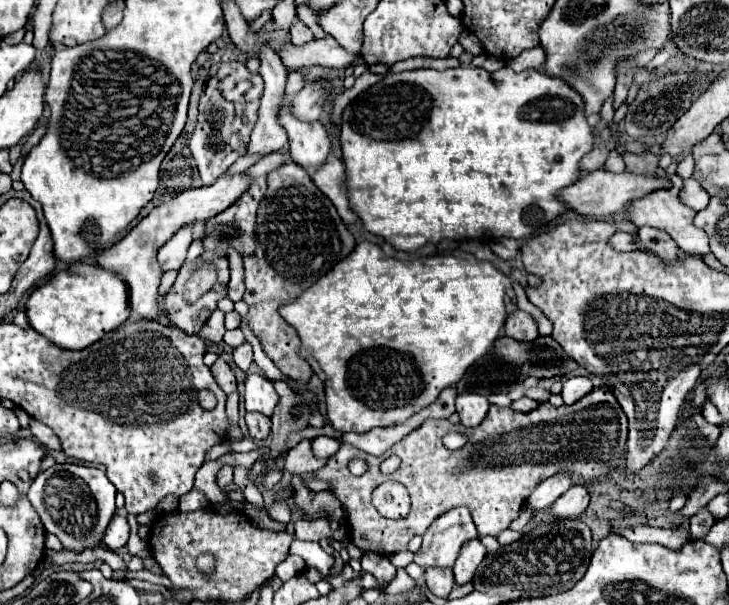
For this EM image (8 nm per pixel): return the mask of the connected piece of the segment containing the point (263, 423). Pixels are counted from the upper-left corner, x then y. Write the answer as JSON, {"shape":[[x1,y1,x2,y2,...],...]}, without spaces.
{"shape":[[245,413,245,421,247,421,247,427,249,427,249,433,251,437,255,439,265,439,269,435,269,429,271,429,271,419,267,415,261,415,261,413]]}

